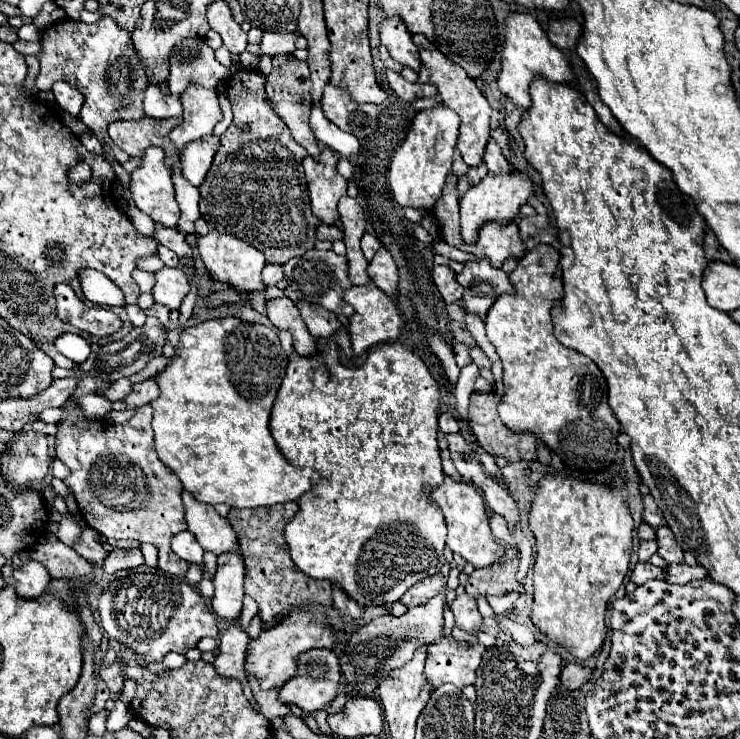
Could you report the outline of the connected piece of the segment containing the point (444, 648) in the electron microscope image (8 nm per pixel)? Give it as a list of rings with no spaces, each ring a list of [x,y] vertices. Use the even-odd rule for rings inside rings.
[[[442,638],[426,648],[426,682],[432,690],[442,684],[454,684],[456,688],[470,686],[474,684],[482,654],[484,646],[480,642],[470,644],[470,648],[460,648],[454,638]]]

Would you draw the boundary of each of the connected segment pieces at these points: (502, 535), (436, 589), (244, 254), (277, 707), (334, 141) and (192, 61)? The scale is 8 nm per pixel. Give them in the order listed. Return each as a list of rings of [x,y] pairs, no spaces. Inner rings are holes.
[[[492,512],[492,514],[490,514],[490,528],[492,528],[492,532],[494,532],[494,536],[496,536],[496,538],[506,540],[506,544],[516,546],[514,538],[508,534],[508,524],[506,524],[504,516],[500,516],[500,514],[494,514],[494,512]]]
[[[446,564],[438,574],[426,578],[426,580],[420,580],[418,584],[414,584],[414,586],[400,598],[400,602],[406,604],[408,608],[412,608],[412,606],[426,604],[432,596],[436,596],[436,594],[440,594],[440,592],[446,592],[448,572],[450,572],[450,564]]]
[[[208,232],[206,236],[200,236],[196,240],[196,248],[198,248],[204,268],[208,270],[212,280],[232,286],[240,292],[264,290],[264,284],[260,278],[262,268],[264,268],[264,256],[256,248],[250,248],[250,244],[246,244],[244,240],[238,240],[238,238],[226,236],[226,234],[218,234],[218,232]]]
[[[248,676],[254,700],[258,704],[258,712],[266,718],[266,720],[274,720],[274,718],[284,718],[290,714],[290,708],[284,706],[282,702],[278,702],[278,688],[270,690],[270,692],[260,692],[258,688],[258,680],[254,680],[254,676]]]
[[[314,104],[314,108],[312,108],[310,128],[324,146],[338,152],[340,156],[350,158],[350,156],[356,156],[360,150],[358,138],[350,132],[342,132],[336,124],[330,124],[330,120],[326,120],[326,116],[322,116],[322,108],[318,108],[318,104]]]
[[[186,38],[174,48],[170,58],[170,92],[180,96],[190,82],[198,82],[206,88],[218,88],[218,80],[228,72],[214,58],[214,50],[204,42],[204,38]]]

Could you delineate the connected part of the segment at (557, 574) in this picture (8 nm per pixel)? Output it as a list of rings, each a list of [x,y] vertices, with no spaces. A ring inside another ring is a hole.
[[[546,474],[538,484],[536,498],[530,506],[530,530],[536,538],[534,562],[534,604],[530,618],[538,632],[572,654],[576,662],[588,660],[606,638],[606,606],[622,586],[632,556],[632,516],[616,488],[566,478],[562,474]]]

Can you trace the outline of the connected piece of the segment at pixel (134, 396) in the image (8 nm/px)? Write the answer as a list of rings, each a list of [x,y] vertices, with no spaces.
[[[154,378],[144,380],[142,384],[134,384],[132,392],[122,400],[126,408],[140,408],[144,404],[150,404],[158,396],[158,384]]]

